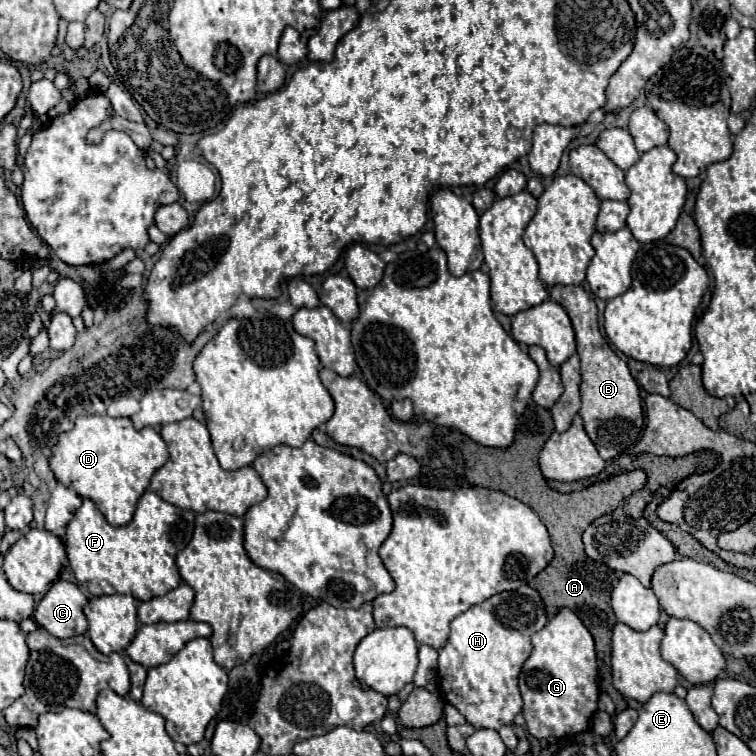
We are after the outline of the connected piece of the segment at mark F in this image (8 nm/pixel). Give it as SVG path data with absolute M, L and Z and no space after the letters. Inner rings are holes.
M148 490L138 500L132 522L116 528L106 522L92 500L84 498L74 520L66 526L64 536L68 560L78 586L88 588L92 596L130 594L138 602L168 594L182 582L176 568L176 554L190 542L194 518L196 514L192 510L172 506Z

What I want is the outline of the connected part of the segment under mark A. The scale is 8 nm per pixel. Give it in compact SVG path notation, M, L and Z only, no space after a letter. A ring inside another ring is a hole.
M532 402L532 404L528 404L526 412L520 418L514 444L504 448L504 450L486 448L486 446L480 446L466 436L462 440L462 436L460 436L458 446L460 448L464 446L462 450L464 450L464 462L466 462L466 480L474 486L500 490L512 498L518 498L520 502L528 504L540 516L540 520L546 524L550 538L552 538L552 544L554 544L554 558L530 584L540 592L540 596L546 604L548 618L554 618L560 608L570 608L586 624L586 628L590 630L590 634L594 636L594 642L596 642L598 670L600 670L600 682L602 682L600 686L614 700L616 708L626 708L624 696L612 684L612 664L610 664L612 630L616 626L616 616L610 608L610 594L612 594L614 584L618 582L618 576L608 566L594 564L584 554L582 532L596 518L616 510L624 498L642 490L646 486L646 474L642 470L632 470L632 472L614 476L606 482L596 482L596 484L592 484L580 492L560 494L546 484L546 480L540 472L540 466L538 466L538 454L540 454L542 446L546 444L546 440L550 438L552 432L554 432L554 420L552 420L550 410L536 406ZM552 566L558 570L558 574L552 574Z

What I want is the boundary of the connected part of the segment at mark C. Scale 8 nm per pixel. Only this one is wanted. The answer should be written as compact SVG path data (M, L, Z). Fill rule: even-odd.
M56 580L48 594L34 610L34 622L56 638L72 638L86 634L88 620L84 606L88 598L84 592L66 580Z

